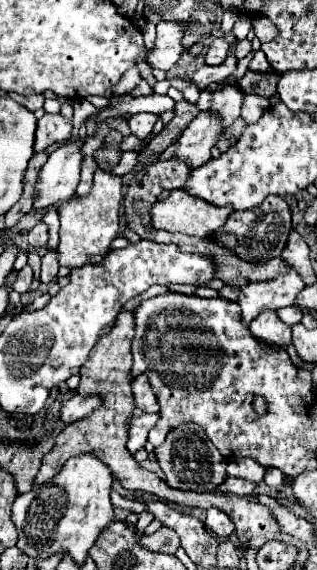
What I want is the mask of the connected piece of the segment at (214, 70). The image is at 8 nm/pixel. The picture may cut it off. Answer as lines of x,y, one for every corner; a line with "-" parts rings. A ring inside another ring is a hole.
234,41
232,45
230,45
230,53
228,53
228,57
226,57
226,61
222,63
222,65
218,65
218,67
210,67
210,65
202,65
194,75
192,75
192,83
196,83
198,87
200,87
200,91
204,91
210,83
220,83
222,79
226,79
234,69
236,69
236,59
234,59
234,55
232,55
232,51
234,51
234,47
236,47
236,43
238,41

